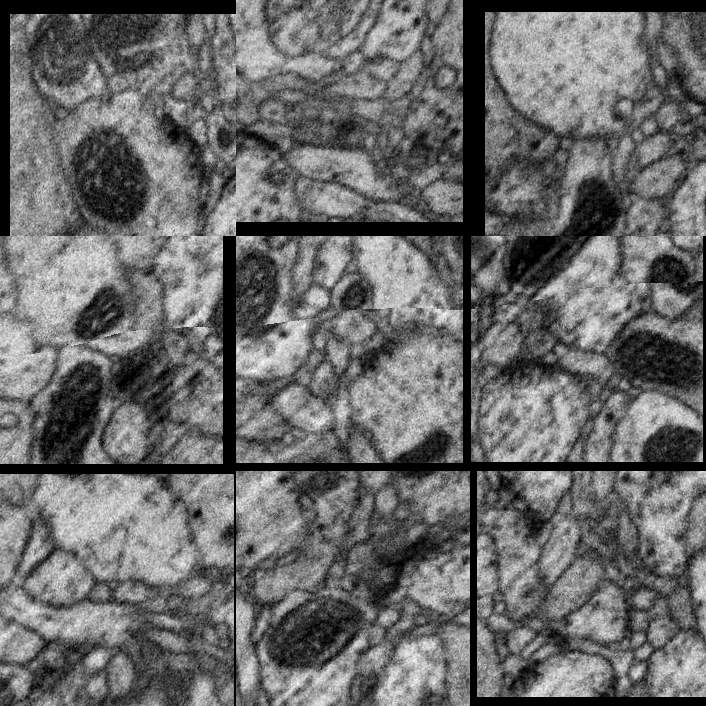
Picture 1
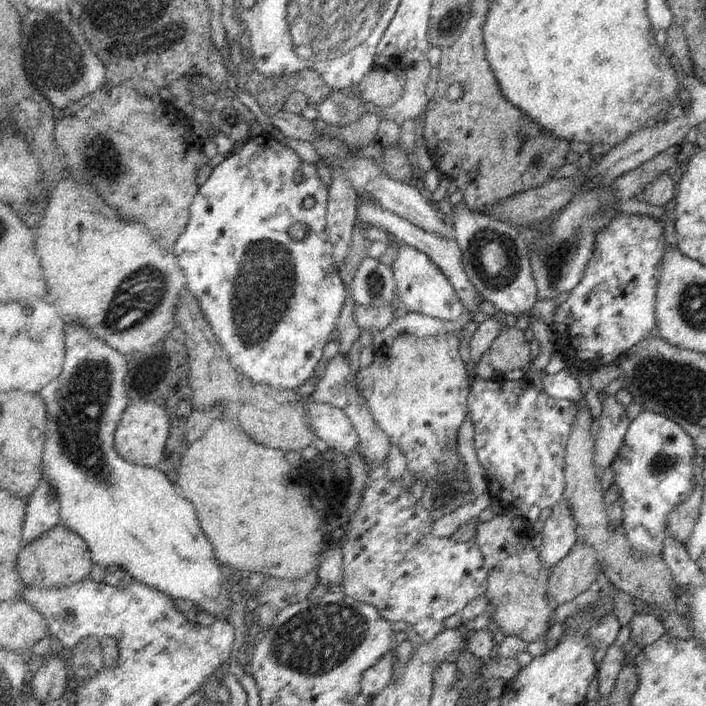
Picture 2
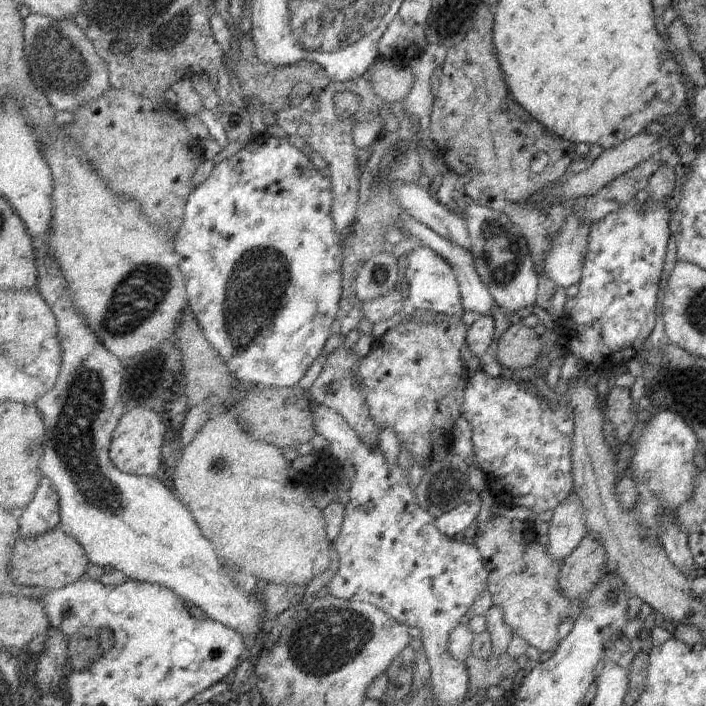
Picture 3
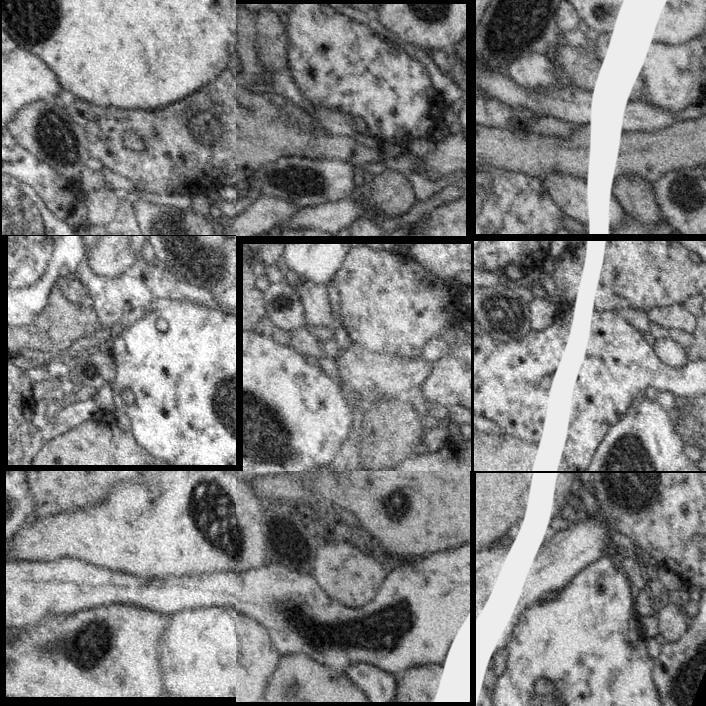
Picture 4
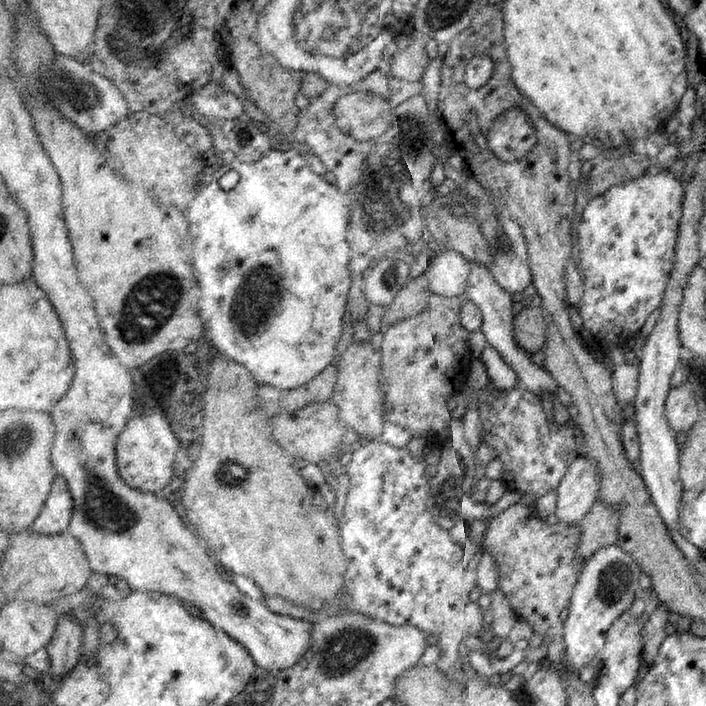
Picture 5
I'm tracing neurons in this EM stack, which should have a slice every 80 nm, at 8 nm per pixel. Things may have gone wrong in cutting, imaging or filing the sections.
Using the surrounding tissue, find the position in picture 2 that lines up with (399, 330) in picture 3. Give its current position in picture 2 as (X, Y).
(401, 334)

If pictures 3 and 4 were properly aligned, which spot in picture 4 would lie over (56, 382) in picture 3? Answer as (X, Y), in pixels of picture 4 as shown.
(267, 635)

